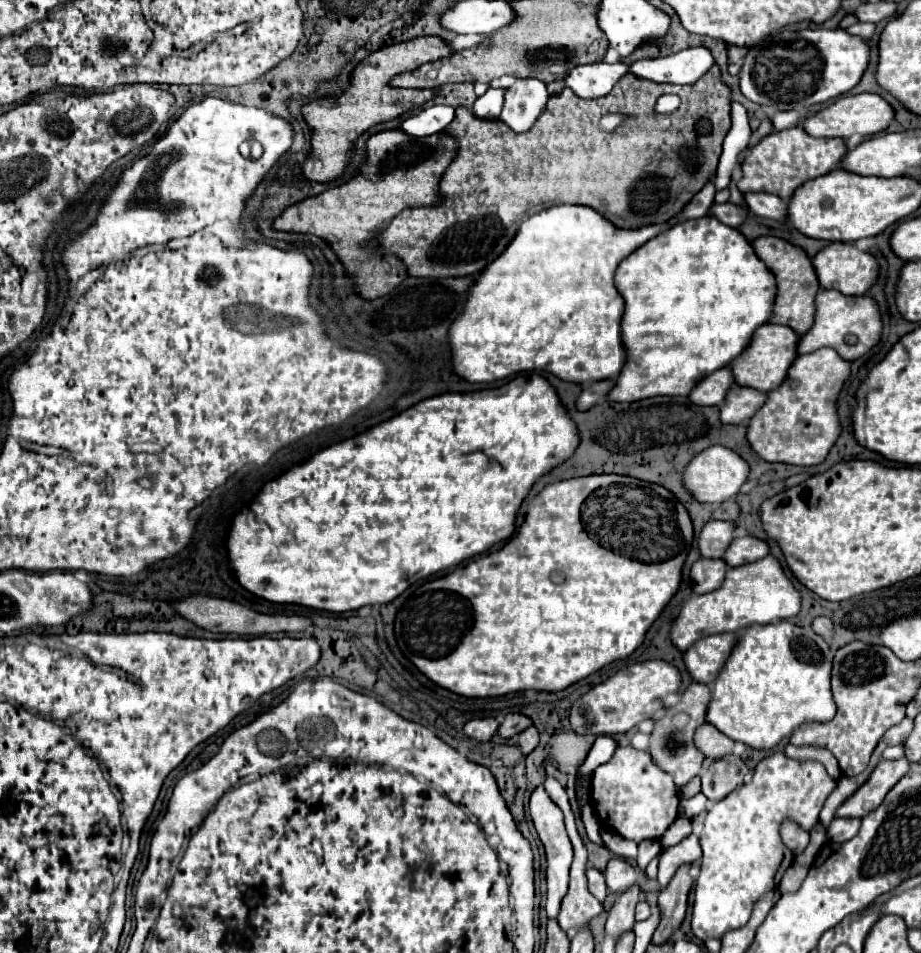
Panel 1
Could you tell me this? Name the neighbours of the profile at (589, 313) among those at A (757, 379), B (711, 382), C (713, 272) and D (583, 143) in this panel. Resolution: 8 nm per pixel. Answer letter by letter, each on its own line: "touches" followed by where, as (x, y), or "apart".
A: apart
B: apart
C: touches (622, 296)
D: touches (596, 212)

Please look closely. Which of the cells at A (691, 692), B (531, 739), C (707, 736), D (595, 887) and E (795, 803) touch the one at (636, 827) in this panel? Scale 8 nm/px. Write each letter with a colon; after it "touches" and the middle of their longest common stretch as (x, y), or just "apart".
A: touches (662, 770)
B: apart
C: apart
D: apart
E: apart

